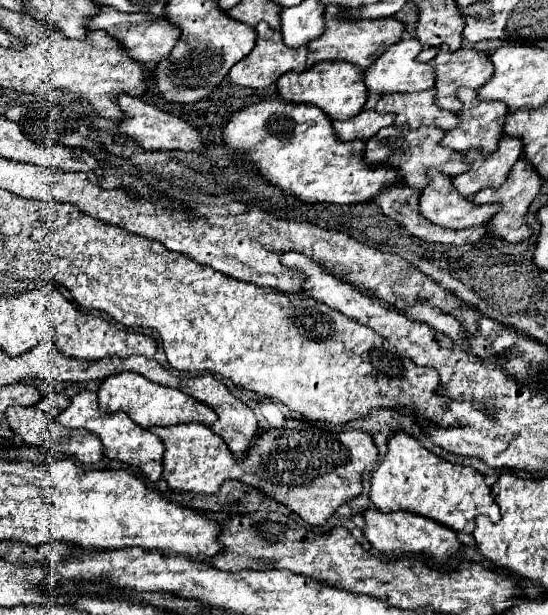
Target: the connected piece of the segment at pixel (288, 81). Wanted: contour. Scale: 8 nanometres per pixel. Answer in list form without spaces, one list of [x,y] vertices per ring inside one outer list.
[[[322,61],[302,73],[296,71],[284,73],[276,85],[278,93],[286,101],[316,105],[334,121],[346,121],[358,115],[368,99],[368,87],[364,85],[364,71],[358,65],[346,61]]]

